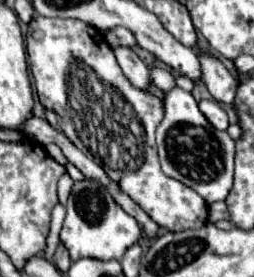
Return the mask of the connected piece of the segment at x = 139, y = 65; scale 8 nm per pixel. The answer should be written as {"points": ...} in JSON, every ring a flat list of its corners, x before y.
{"points":[[117,47,113,49,117,63,121,65,125,77,141,91,149,91,151,77,149,77,149,67,129,49,129,47]]}

